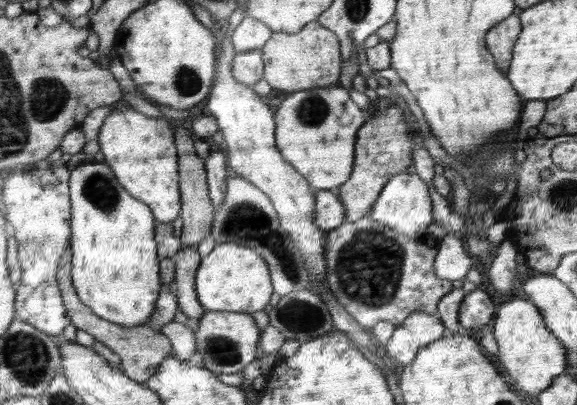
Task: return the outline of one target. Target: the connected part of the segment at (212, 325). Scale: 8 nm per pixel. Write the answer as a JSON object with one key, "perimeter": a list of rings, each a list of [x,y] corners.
{"perimeter":[[[206,311],[202,319],[195,323],[196,351],[202,354],[203,365],[219,375],[221,373],[242,372],[256,359],[256,349],[260,343],[260,329],[254,319],[244,313],[232,311]]]}

